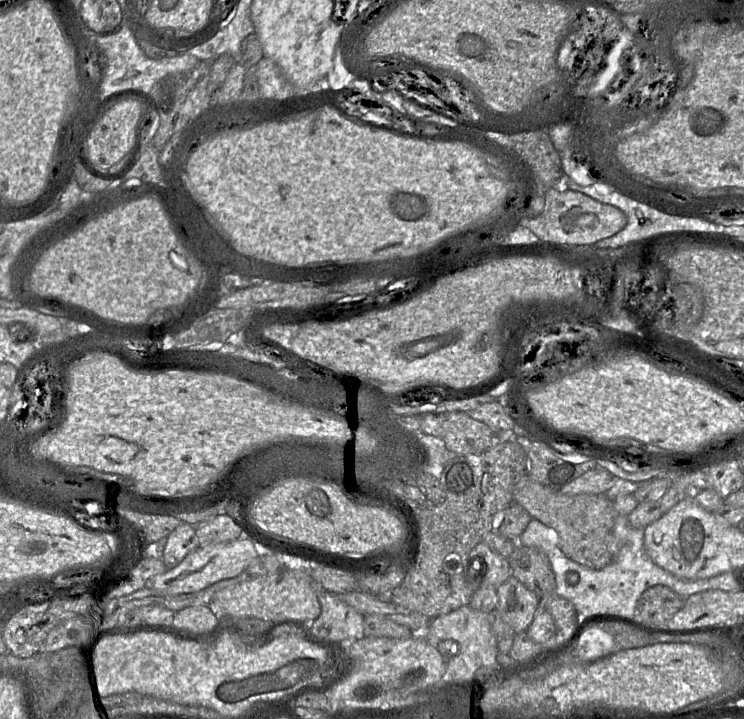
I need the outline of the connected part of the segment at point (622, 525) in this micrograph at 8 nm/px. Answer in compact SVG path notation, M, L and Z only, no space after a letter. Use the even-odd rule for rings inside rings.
M616 513L614 536L618 542L619 553L614 562L601 569L583 566L566 557L559 547L558 533L536 519L529 522L519 536L518 544L536 548L546 555L555 575L556 594L572 603L578 616L582 617L582 621L589 620L600 613L634 617L641 595L655 585L666 586L682 598L720 587L719 576L701 580L685 580L656 565L646 553L644 529L634 528L628 516Z

